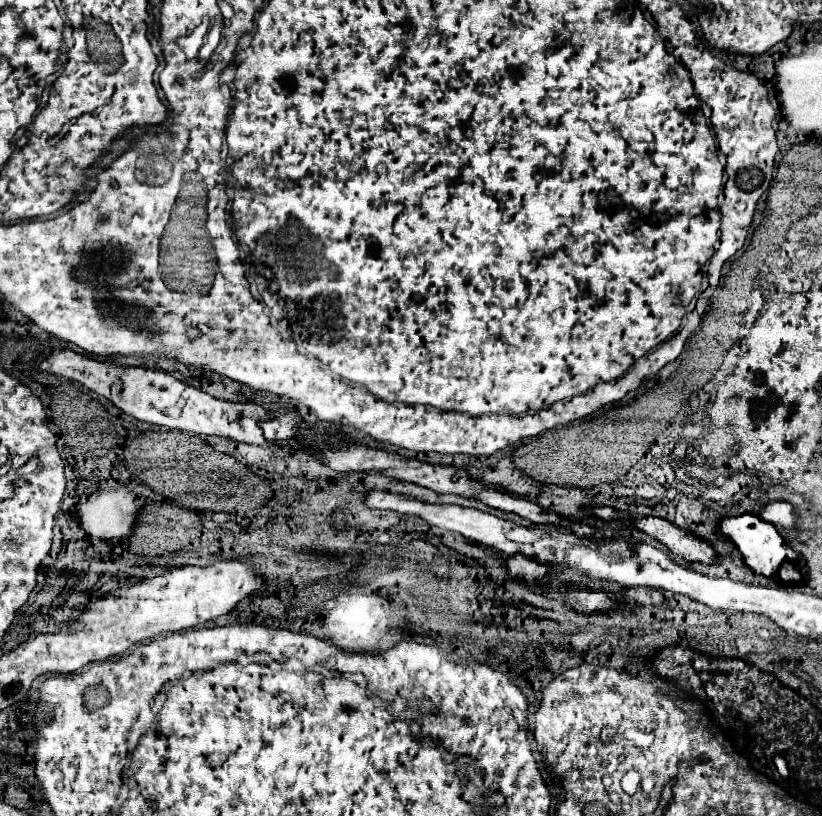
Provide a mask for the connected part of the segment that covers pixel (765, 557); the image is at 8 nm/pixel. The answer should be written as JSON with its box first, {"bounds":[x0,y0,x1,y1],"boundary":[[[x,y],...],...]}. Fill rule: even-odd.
{"bounds":[717,514,801,580],"boundary":[[[743,514],[743,516],[735,516],[735,518],[721,518],[717,522],[717,532],[723,534],[725,538],[729,538],[735,548],[741,552],[745,564],[755,572],[755,574],[763,574],[767,578],[773,578],[773,580],[779,580],[779,566],[785,562],[785,560],[801,560],[785,542],[783,538],[779,536],[779,532],[775,530],[773,524],[769,522],[763,522],[759,520],[759,516],[755,514]]]}

